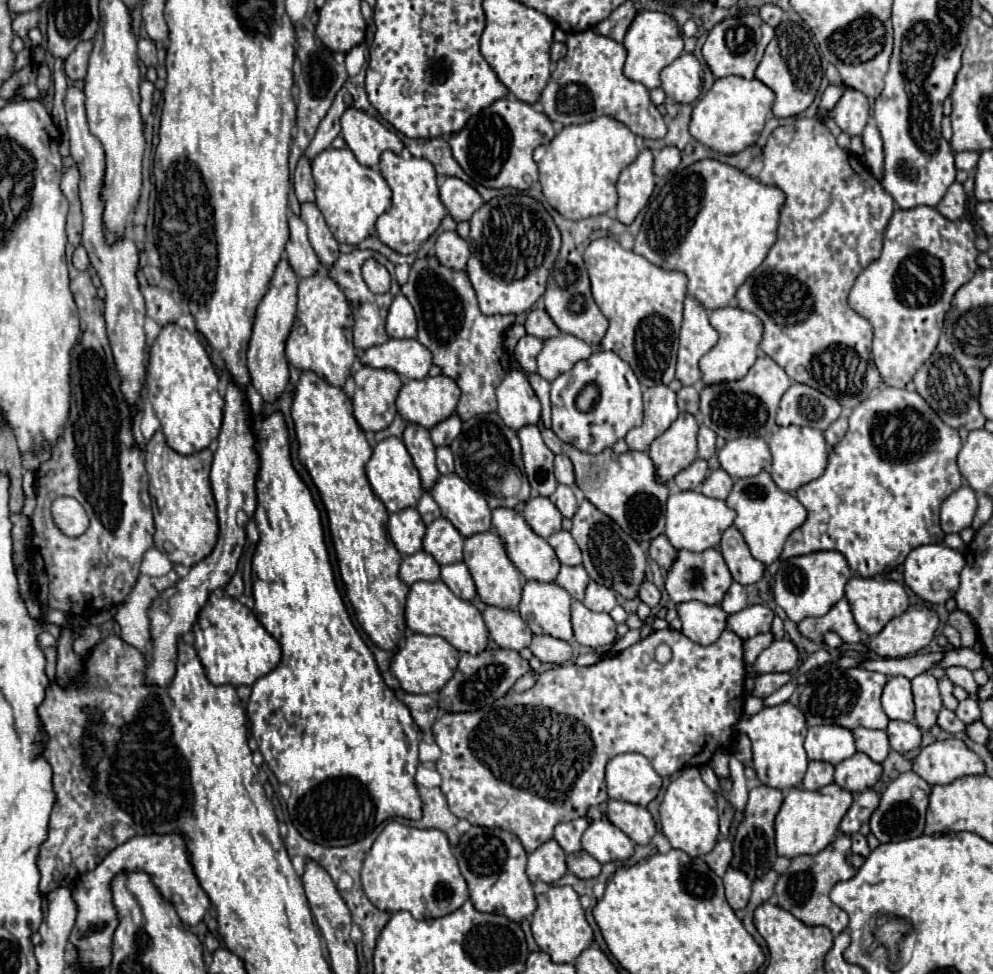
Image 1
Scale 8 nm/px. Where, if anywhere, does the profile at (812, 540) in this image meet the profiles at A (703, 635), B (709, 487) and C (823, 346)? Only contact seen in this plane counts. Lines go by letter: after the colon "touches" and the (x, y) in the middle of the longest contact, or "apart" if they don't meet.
A: apart
B: apart
C: touches (866, 398)

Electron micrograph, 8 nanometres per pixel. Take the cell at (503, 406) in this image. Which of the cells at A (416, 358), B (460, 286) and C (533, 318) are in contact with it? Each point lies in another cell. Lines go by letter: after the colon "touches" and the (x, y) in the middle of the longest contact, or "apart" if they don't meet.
A: apart
B: touches (496, 390)
C: apart

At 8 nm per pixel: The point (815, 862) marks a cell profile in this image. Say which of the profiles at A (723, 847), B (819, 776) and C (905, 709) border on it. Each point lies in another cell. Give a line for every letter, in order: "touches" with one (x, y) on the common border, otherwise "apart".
A: apart
B: apart
C: apart

